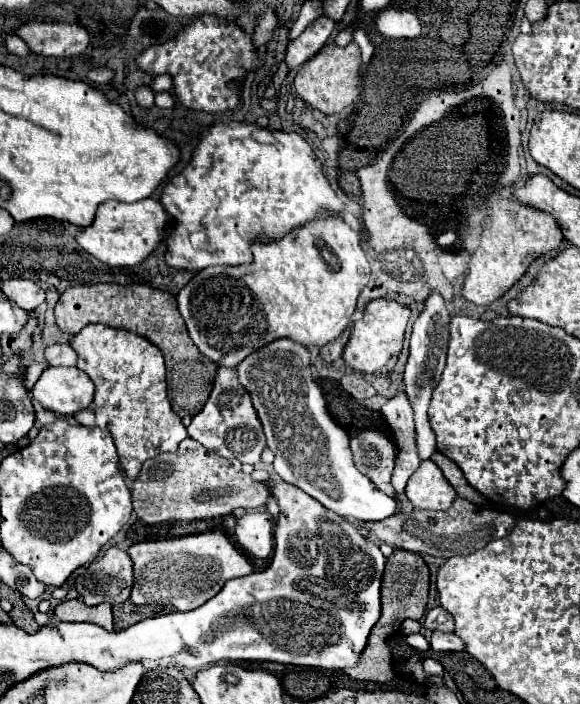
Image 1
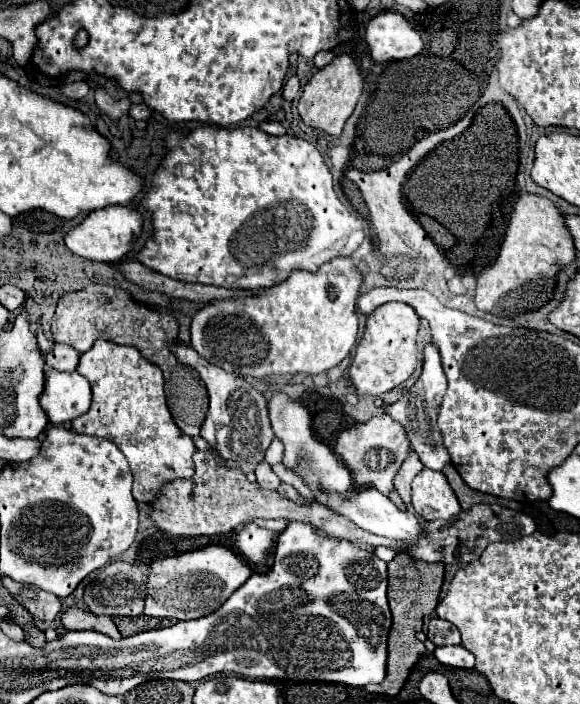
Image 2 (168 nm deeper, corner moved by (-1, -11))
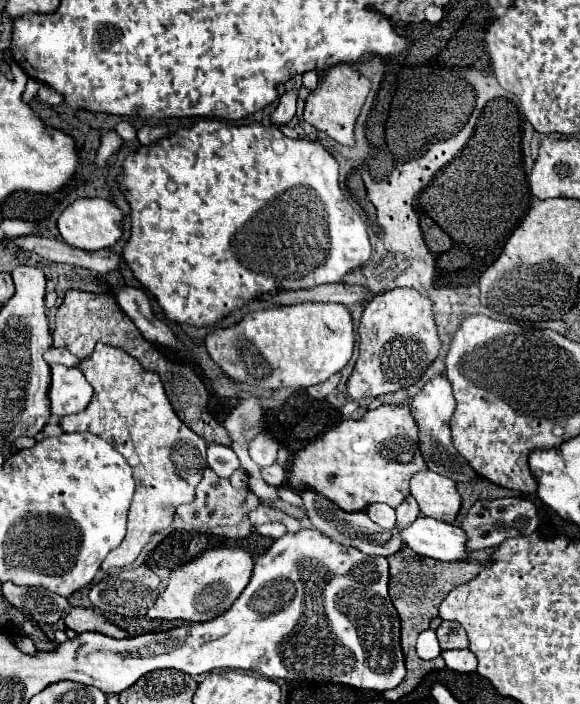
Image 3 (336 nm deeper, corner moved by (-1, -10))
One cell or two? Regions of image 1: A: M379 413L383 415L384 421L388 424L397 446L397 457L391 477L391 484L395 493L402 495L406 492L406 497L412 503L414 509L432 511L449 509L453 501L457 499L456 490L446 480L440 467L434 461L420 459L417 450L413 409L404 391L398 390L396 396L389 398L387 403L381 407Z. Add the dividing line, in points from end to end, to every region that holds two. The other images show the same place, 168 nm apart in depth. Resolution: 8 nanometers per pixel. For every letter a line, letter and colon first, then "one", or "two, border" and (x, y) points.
A: two, border (422, 459), (407, 479), (405, 491)

